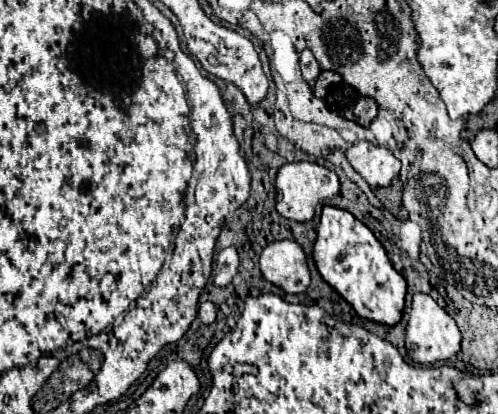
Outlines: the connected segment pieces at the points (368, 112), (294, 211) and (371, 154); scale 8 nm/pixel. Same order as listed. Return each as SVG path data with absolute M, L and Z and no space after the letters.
M360 98L354 106L354 120L360 126L370 126L370 122L376 118L376 112L378 112L378 106L372 98Z
M296 162L296 164L284 164L278 170L276 176L276 210L280 216L296 220L296 222L308 222L314 216L316 206L334 194L338 194L340 182L336 172L318 166L314 162Z
M356 142L346 150L352 168L372 186L388 186L400 172L400 160L388 148L370 142Z

